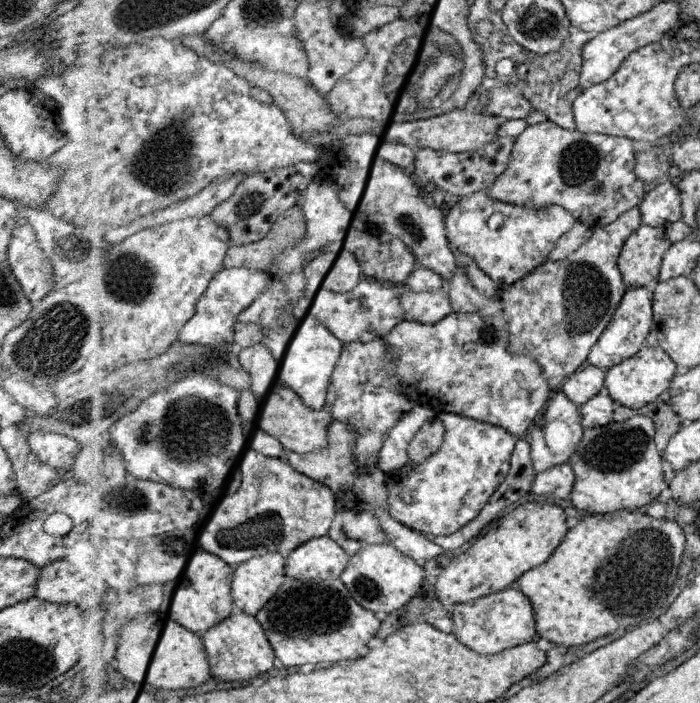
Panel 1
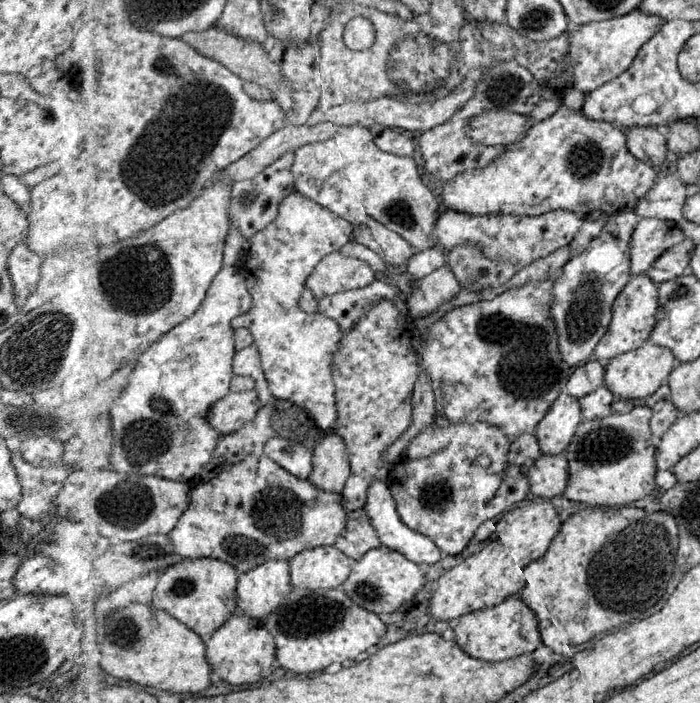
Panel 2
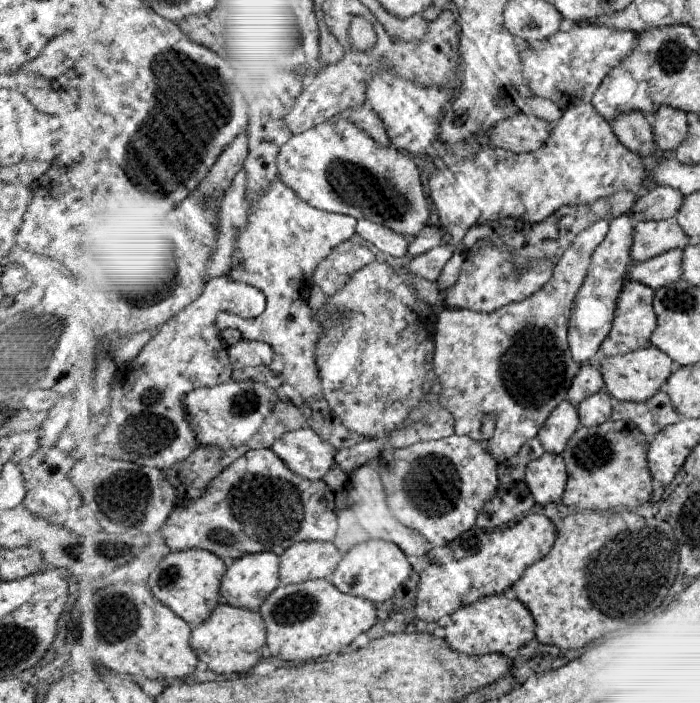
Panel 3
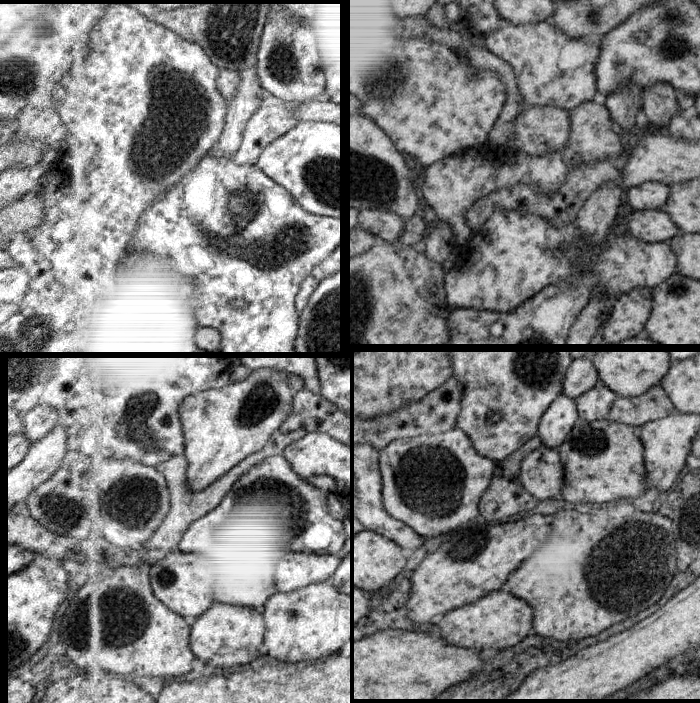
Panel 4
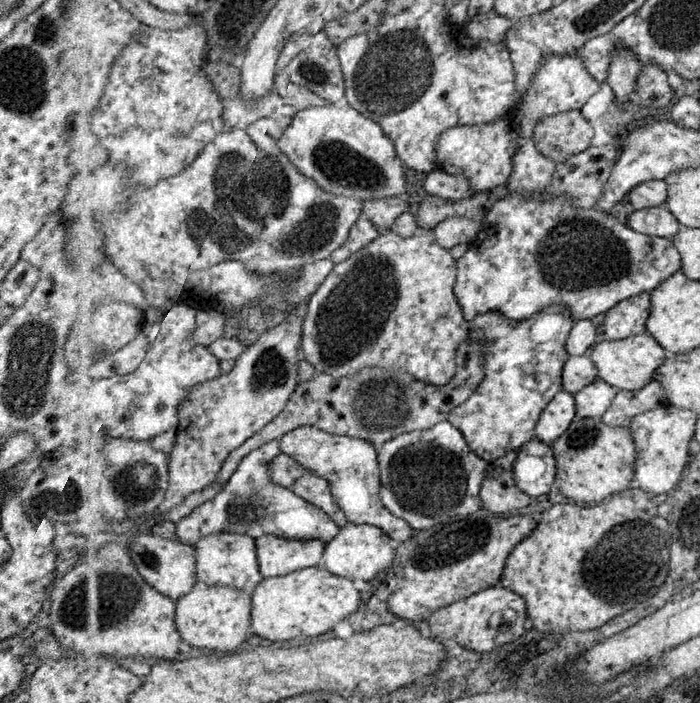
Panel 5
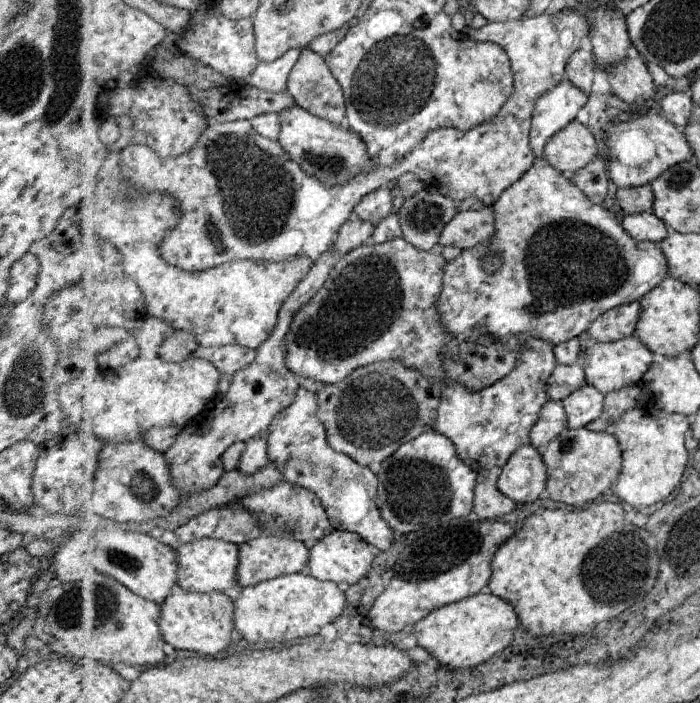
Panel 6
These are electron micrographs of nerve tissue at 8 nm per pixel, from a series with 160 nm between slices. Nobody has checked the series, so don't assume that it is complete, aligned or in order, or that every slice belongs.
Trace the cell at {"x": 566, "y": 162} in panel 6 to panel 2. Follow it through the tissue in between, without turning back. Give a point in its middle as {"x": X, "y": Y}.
{"x": 498, "y": 128}

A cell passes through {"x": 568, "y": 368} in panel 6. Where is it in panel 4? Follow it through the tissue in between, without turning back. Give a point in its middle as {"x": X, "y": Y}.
{"x": 584, "y": 376}

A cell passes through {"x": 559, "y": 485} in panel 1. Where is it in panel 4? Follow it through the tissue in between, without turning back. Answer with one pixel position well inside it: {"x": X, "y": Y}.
{"x": 543, "y": 472}

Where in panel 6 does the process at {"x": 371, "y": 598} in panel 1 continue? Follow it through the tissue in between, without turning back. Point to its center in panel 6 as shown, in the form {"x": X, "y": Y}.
{"x": 344, "y": 557}

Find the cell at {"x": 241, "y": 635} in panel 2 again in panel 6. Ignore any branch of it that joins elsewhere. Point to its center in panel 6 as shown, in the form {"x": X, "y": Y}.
{"x": 202, "y": 623}

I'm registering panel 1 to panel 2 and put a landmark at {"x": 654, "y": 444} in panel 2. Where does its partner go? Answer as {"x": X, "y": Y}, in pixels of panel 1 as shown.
{"x": 653, "y": 449}

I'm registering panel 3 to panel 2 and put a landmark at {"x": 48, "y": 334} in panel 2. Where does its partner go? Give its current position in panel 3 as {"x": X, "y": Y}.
{"x": 46, "y": 328}

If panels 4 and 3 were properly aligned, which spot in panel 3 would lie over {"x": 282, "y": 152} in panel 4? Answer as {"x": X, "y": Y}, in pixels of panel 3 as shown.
{"x": 292, "y": 149}

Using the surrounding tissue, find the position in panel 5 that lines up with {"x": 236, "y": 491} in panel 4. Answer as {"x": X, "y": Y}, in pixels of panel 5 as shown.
{"x": 233, "y": 477}

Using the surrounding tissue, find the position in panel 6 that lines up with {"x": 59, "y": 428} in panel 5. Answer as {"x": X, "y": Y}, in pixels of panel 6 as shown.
{"x": 63, "y": 420}

